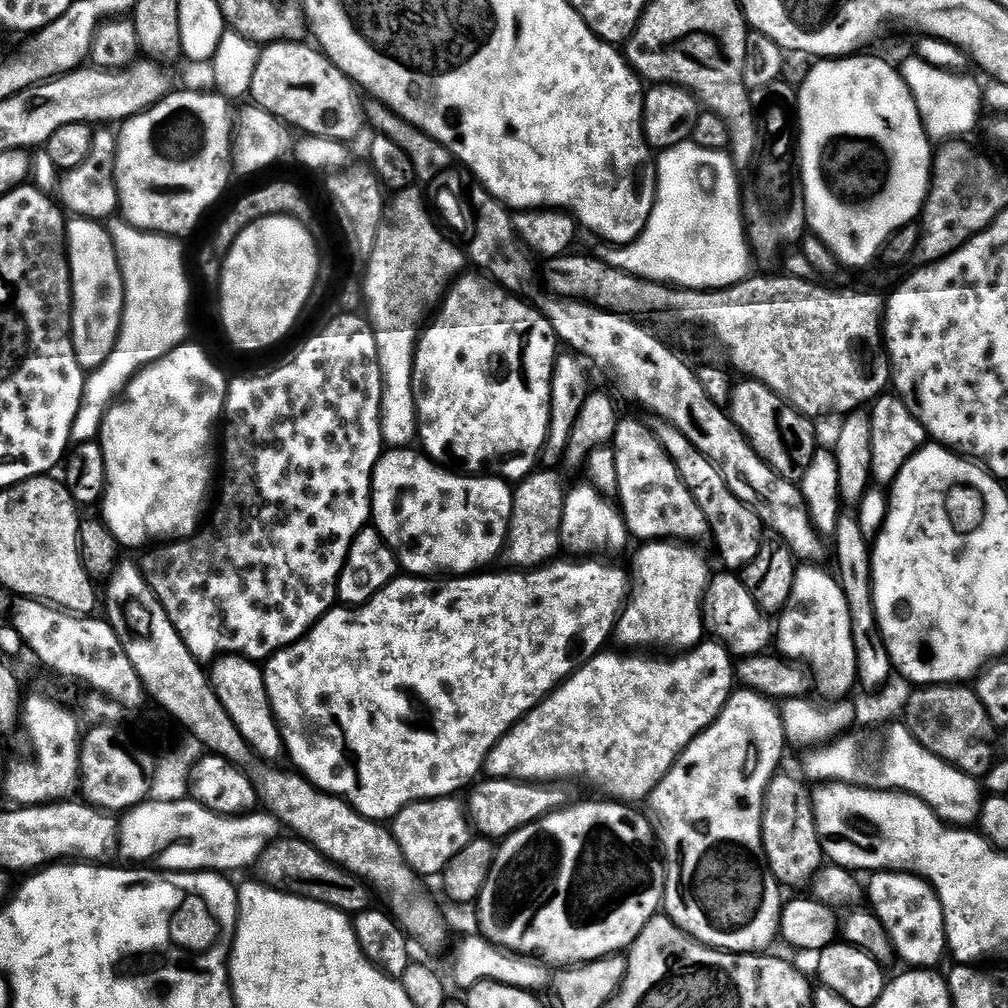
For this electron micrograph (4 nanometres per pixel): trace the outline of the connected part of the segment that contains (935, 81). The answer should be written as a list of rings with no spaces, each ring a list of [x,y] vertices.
[[[915,54],[909,56],[904,65],[899,65],[898,71],[918,106],[918,114],[928,132],[929,140],[947,142],[967,137],[967,132],[974,131],[980,120],[982,84],[960,72],[947,72],[938,66],[930,66],[930,62],[921,60]]]

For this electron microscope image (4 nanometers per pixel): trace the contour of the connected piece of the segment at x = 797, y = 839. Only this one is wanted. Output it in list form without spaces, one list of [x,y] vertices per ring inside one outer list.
[[[777,774],[769,780],[764,795],[762,830],[766,858],[774,878],[785,889],[811,885],[826,864],[824,846],[816,829],[810,788],[803,779],[800,780]]]

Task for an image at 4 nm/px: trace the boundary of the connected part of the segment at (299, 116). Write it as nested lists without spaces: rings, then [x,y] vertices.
[[[281,42],[269,44],[259,53],[256,69],[253,72],[253,82],[250,96],[256,100],[255,107],[266,110],[271,116],[277,116],[285,125],[293,129],[301,128],[301,133],[309,136],[320,136],[341,142],[349,142],[365,127],[366,116],[362,111],[362,102],[356,97],[357,85],[349,80],[342,70],[330,66],[330,61],[319,47],[307,48],[304,42]]]

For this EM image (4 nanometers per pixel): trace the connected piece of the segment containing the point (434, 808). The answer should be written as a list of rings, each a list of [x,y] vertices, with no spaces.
[[[456,798],[415,800],[412,804],[407,804],[397,816],[392,817],[392,837],[398,842],[406,862],[415,870],[417,876],[439,877],[446,870],[446,866],[454,862],[455,856],[474,839],[474,829],[465,805],[458,801]]]

